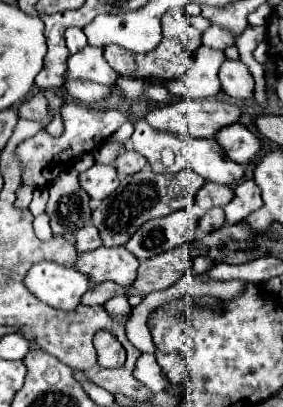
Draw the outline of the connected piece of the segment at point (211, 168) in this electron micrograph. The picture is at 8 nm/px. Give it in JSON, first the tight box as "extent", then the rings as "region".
{"extent":[184,137,246,179],"region":[[[190,137],[184,147],[184,159],[204,179],[242,179],[246,167],[230,161],[216,139]]]}

